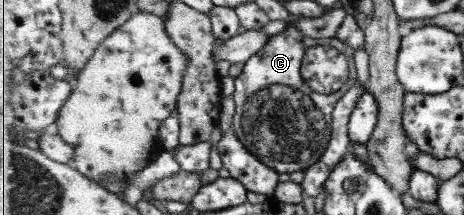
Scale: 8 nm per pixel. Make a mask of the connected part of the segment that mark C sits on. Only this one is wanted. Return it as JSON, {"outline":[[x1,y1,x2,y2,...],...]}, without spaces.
{"outline":[[290,21,283,32,273,35,269,39,269,42,265,44,262,52,254,54,247,60,241,74,236,77,236,90,232,94,235,101,235,115,233,116,232,127,242,141,246,140,246,138,243,138,243,136,245,136,245,130,243,130,243,122,241,122,241,120,243,120,243,104,245,104,255,92,265,90,265,88,269,88,269,86,273,86,273,84,287,84,287,86,291,86,291,88,295,88,295,90,301,90,301,92,309,94,309,96,315,100,315,106,327,114,327,122,331,122,333,111,336,109,335,106,337,106,337,103,343,98,343,95,348,92,348,87,343,87,341,90,333,92,333,94,321,94,321,92,315,92,315,90,303,80,301,71,305,53,308,48,317,46,317,44,319,44,319,42,317,42,316,38,305,36,305,34,297,28,297,24]]}

